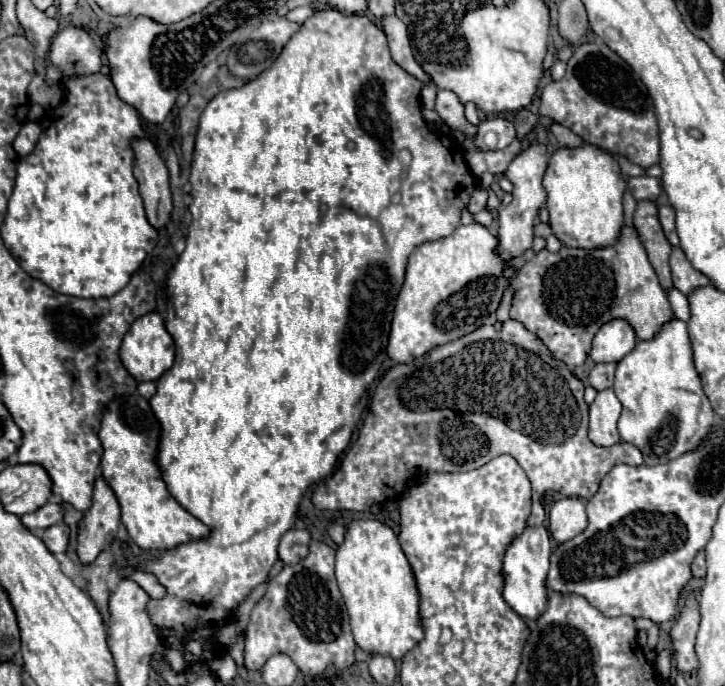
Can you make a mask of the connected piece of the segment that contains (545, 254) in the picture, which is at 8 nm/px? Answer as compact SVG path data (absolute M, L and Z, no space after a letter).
M623 226L613 246L593 250L563 246L559 252L541 250L517 272L511 288L515 290L511 318L537 334L551 354L569 368L585 362L593 336L611 318L629 320L639 340L655 338L655 330L667 318L675 318L635 226Z

